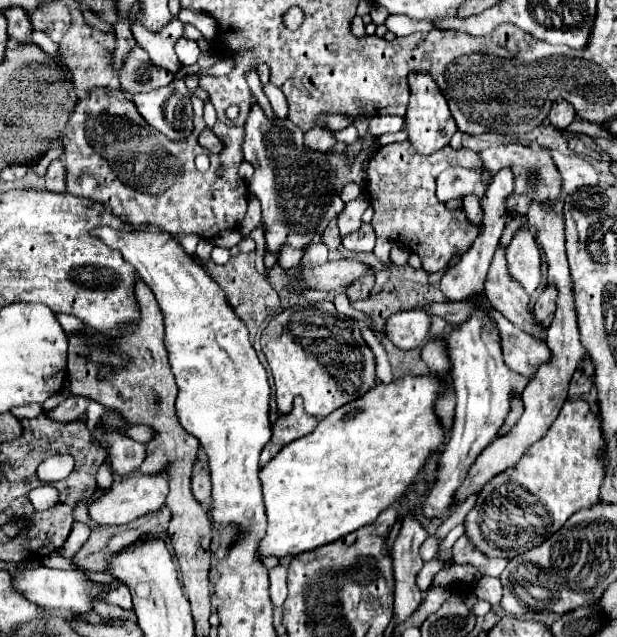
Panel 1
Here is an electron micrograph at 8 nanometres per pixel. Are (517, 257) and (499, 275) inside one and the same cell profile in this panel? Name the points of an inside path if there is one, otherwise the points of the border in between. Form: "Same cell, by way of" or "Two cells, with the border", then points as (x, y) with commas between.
Two cells, with the border (505, 246), (506, 261), (510, 275), (515, 280), (518, 280), (519, 284), (522, 284), (522, 287), (529, 296)

